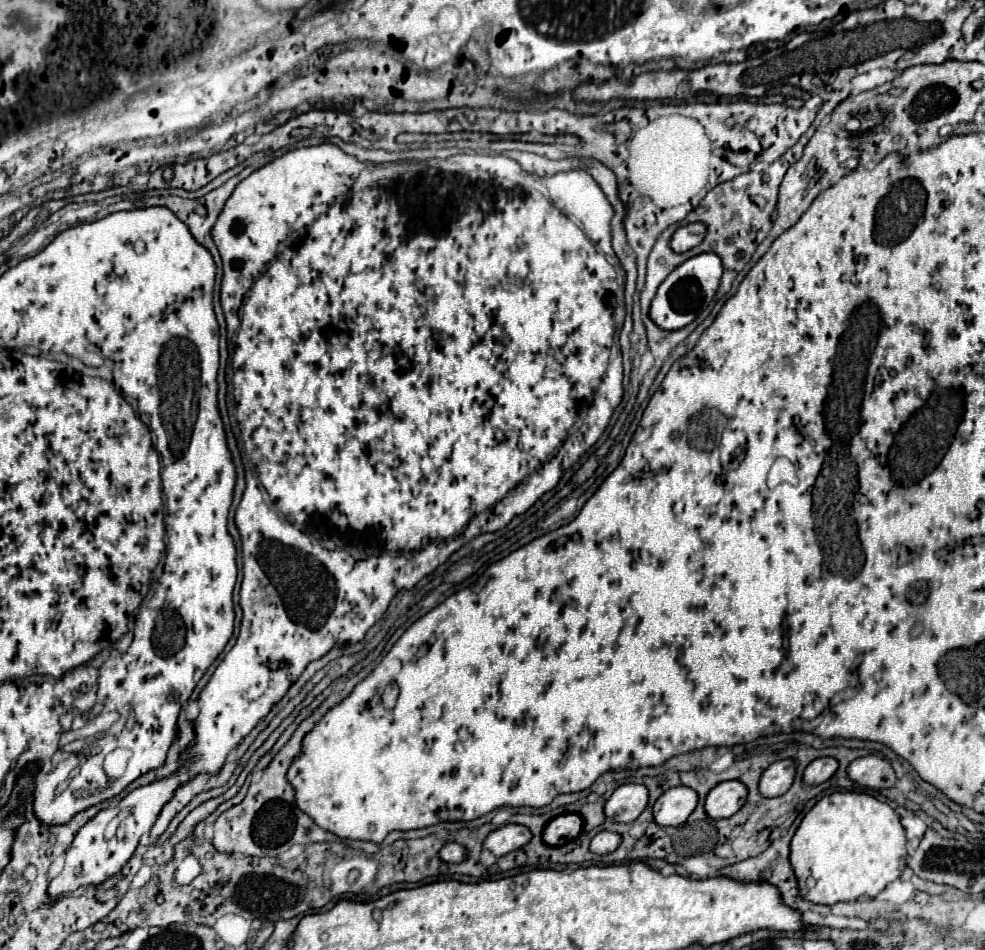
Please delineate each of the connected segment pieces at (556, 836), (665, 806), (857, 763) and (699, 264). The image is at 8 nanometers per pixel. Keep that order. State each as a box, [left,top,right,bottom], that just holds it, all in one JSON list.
[[543,813,583,845],[653,787,699,825],[849,755,897,789],[649,253,723,331]]

